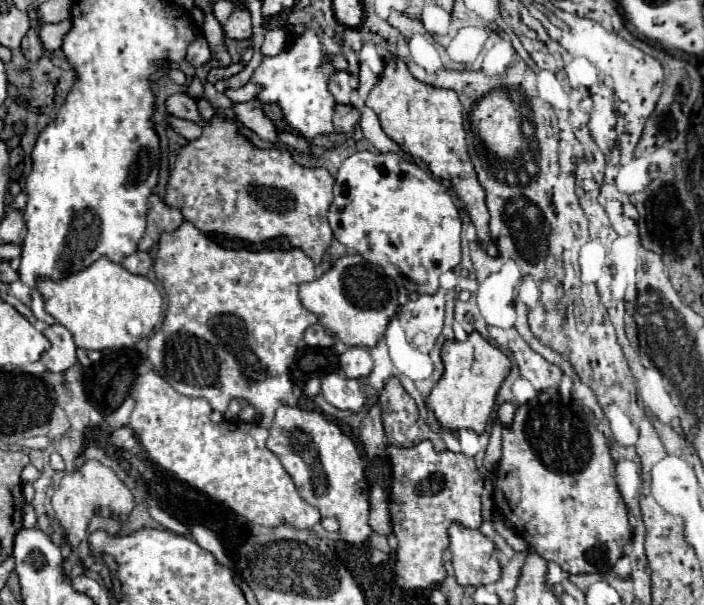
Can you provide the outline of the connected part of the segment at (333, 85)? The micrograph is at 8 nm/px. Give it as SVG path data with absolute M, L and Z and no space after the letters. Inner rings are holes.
M333 71L329 77L329 91L337 103L351 103L351 75L347 71Z

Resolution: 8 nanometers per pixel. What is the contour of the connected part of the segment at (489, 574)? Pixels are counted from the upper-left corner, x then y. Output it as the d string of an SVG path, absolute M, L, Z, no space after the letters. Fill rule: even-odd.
M453 523L449 527L449 541L455 578L461 587L489 585L501 577L495 543L479 529Z

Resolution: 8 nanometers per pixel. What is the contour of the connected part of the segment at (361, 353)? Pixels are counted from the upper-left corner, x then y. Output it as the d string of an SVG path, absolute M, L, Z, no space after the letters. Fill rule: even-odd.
M349 347L343 355L339 355L339 365L341 365L341 371L349 379L359 379L359 377L367 377L371 373L373 359L367 349Z

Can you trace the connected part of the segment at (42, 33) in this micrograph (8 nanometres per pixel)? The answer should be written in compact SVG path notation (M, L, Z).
M65 19L65 21L61 21L61 23L57 23L57 25L51 25L51 23L45 23L41 29L39 29L39 39L41 39L41 43L43 43L43 47L47 49L47 51L57 51L61 45L63 45L63 39L65 39L65 35L69 33L69 29L71 29L71 19Z

